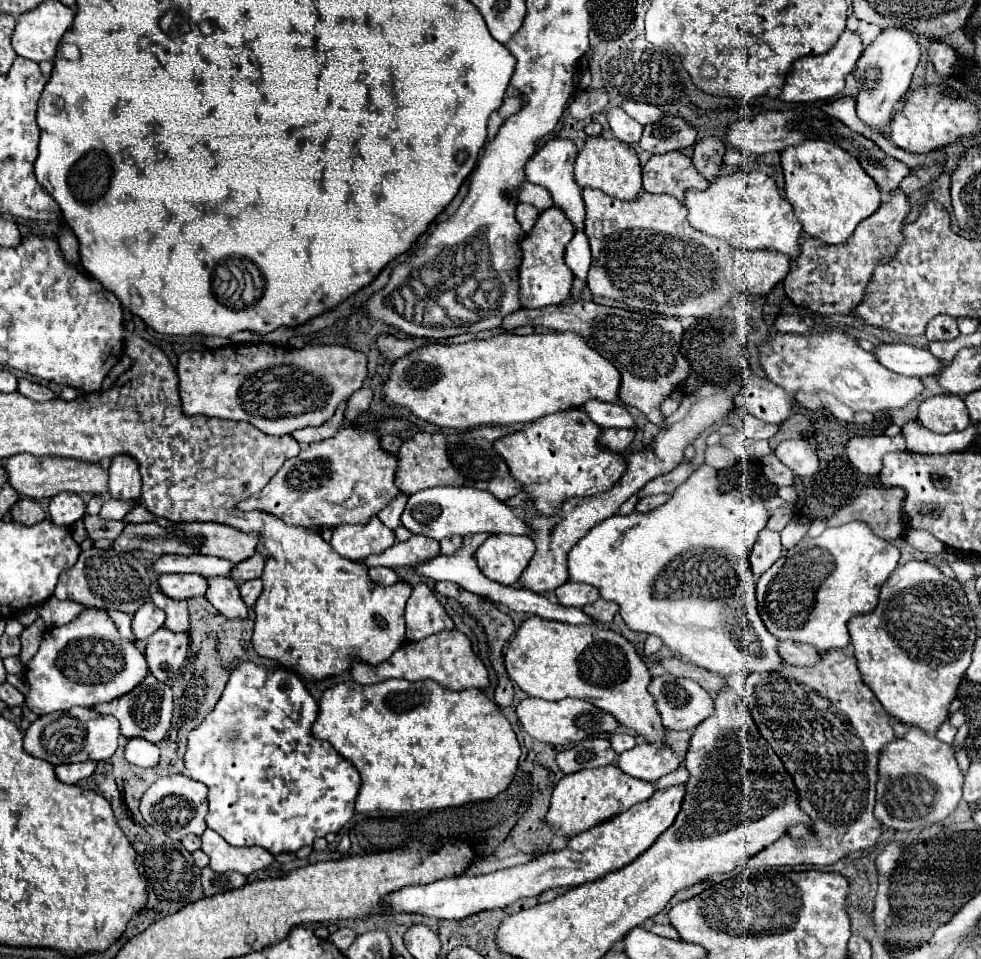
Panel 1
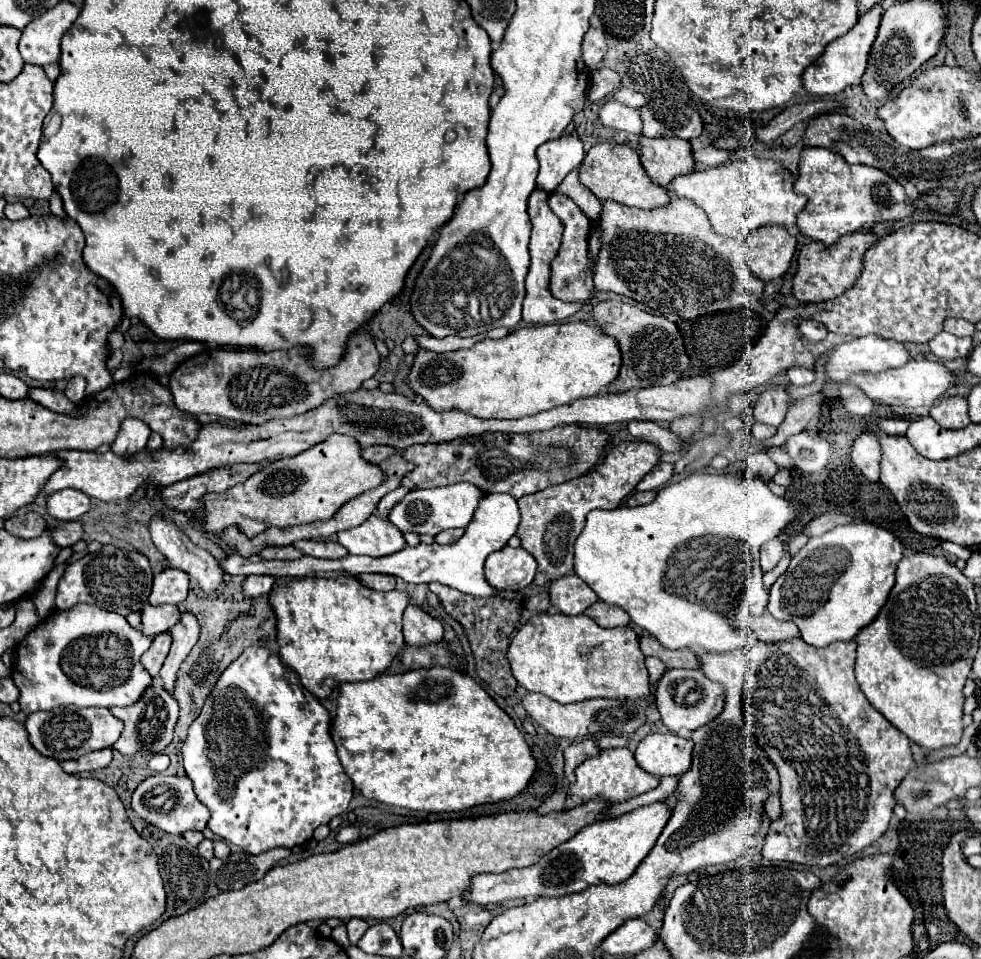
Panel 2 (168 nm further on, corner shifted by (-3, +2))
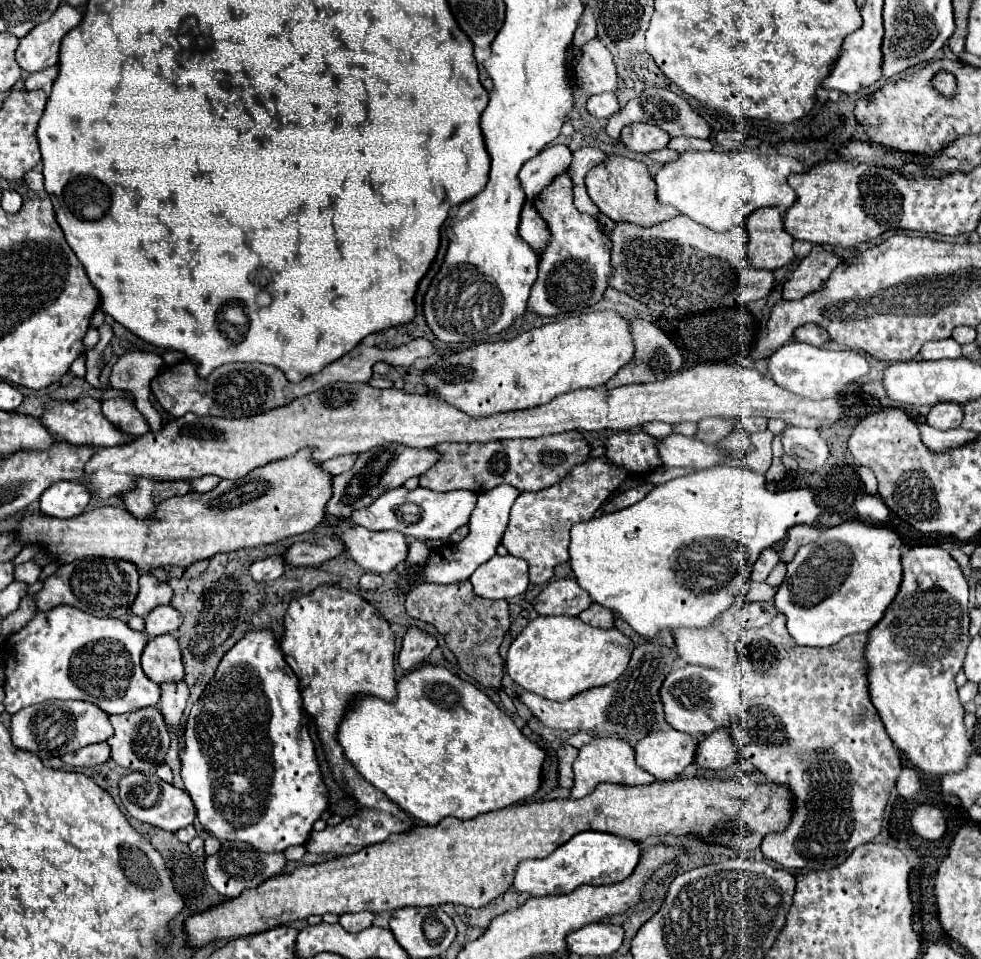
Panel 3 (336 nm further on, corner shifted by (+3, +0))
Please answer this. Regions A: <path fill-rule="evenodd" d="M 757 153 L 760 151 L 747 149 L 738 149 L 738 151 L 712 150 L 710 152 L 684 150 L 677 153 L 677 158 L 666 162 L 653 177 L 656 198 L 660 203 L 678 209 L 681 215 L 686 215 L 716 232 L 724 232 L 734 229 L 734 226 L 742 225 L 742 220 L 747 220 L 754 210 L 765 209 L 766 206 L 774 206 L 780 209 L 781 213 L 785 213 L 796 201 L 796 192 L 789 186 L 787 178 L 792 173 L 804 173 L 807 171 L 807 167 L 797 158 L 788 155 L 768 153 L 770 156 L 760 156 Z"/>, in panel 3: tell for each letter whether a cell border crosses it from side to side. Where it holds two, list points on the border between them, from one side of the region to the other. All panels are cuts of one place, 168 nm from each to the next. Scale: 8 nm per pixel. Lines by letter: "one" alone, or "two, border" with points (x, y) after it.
A: one

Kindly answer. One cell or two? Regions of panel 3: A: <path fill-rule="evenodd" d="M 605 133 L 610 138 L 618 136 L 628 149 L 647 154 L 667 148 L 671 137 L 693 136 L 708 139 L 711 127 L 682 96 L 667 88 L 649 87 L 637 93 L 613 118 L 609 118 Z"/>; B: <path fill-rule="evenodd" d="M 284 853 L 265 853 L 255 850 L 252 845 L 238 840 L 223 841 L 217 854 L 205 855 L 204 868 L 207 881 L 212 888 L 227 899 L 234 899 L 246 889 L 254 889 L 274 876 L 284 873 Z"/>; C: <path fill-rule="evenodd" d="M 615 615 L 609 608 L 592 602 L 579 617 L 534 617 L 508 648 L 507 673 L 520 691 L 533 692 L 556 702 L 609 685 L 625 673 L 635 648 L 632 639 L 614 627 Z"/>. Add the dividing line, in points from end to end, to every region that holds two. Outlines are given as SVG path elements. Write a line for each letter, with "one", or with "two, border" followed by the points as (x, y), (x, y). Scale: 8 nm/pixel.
A: two, border (618, 136), (626, 125), (637, 121), (656, 125), (671, 136)
B: one
C: two, border (579, 616), (586, 623), (596, 627), (613, 627)

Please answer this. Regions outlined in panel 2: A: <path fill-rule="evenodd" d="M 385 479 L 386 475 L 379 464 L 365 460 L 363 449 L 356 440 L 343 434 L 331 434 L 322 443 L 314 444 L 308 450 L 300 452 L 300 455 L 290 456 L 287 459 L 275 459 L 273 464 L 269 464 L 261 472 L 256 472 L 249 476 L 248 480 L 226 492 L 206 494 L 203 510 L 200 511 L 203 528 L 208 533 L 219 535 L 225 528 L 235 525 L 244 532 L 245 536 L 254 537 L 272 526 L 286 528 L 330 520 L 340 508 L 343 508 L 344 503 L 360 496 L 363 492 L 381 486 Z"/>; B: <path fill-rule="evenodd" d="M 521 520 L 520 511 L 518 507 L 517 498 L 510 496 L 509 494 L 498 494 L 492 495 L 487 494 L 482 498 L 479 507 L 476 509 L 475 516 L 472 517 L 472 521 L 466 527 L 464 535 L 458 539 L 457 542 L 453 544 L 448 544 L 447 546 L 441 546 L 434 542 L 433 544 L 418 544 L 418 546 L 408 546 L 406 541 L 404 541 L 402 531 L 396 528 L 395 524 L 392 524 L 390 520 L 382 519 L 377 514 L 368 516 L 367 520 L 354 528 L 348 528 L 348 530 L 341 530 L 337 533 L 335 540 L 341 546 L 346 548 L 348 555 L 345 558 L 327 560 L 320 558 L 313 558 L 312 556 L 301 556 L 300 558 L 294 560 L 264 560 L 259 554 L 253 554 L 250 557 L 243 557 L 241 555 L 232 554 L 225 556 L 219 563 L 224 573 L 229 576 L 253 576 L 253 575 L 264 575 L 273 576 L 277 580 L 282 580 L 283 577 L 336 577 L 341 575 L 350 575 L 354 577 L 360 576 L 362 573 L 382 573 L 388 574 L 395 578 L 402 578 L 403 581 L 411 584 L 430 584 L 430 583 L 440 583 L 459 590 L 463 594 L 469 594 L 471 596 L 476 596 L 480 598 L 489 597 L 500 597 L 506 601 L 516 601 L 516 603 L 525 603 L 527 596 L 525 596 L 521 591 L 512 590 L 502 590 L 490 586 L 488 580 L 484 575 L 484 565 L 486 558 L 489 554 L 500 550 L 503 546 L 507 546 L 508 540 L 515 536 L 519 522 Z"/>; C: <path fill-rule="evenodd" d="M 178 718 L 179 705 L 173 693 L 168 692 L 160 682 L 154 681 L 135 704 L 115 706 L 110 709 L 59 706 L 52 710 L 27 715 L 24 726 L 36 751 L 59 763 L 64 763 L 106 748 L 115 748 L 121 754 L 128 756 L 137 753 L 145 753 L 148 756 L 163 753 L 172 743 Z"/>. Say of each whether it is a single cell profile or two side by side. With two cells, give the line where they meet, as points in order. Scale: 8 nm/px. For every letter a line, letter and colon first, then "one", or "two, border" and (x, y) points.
A: one
B: two, border (407, 545), (391, 554), (381, 556), (348, 554)
C: two, border (108, 709), (122, 723), (121, 733), (112, 745), (113, 747)

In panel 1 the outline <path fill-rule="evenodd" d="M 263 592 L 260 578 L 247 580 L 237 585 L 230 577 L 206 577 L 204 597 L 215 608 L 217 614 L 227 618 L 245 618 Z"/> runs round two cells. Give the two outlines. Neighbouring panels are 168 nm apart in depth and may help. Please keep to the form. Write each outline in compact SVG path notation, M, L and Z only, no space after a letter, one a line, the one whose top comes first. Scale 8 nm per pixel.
M206 577L204 597L217 614L227 618L245 618L250 615L249 607L241 601L238 585L230 577Z
M260 578L254 580L247 580L238 585L241 601L244 602L249 609L252 609L255 602L259 599L261 592L263 592L263 581Z

